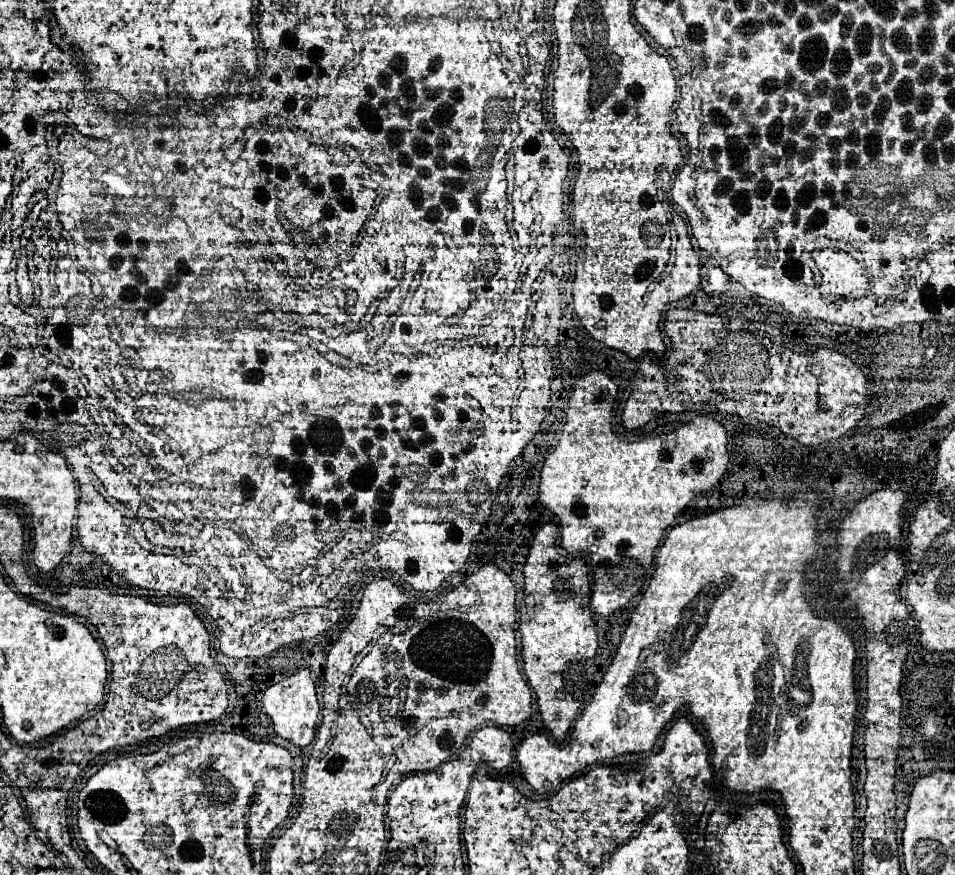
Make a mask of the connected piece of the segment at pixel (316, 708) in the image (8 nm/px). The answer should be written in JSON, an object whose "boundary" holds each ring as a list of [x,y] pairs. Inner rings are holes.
{"boundary":[[[301,669],[293,675],[287,675],[279,683],[267,687],[265,693],[261,693],[261,709],[271,717],[273,721],[273,731],[289,739],[297,747],[307,747],[315,739],[315,731],[319,725],[319,715],[321,715],[321,703],[317,697],[317,685],[311,677],[309,669]]]}

